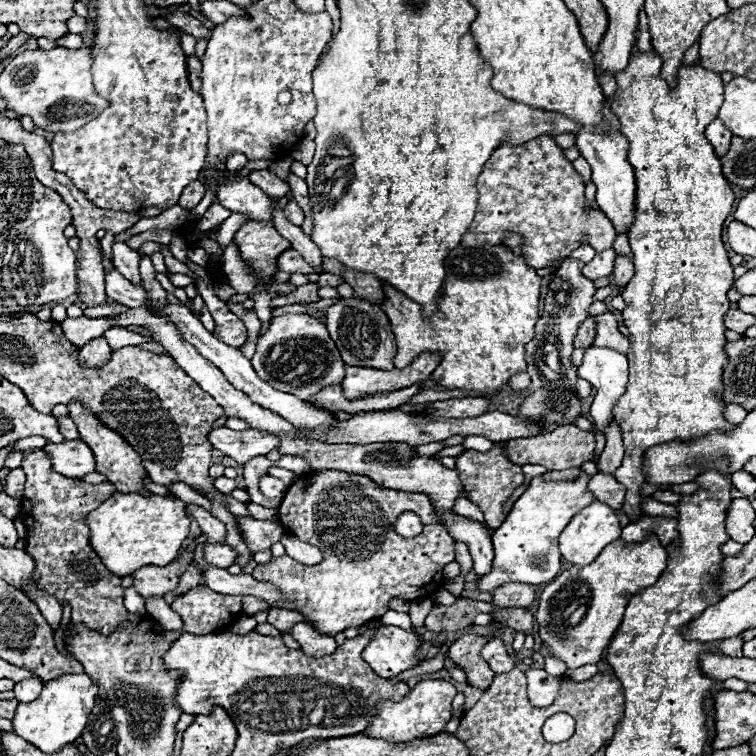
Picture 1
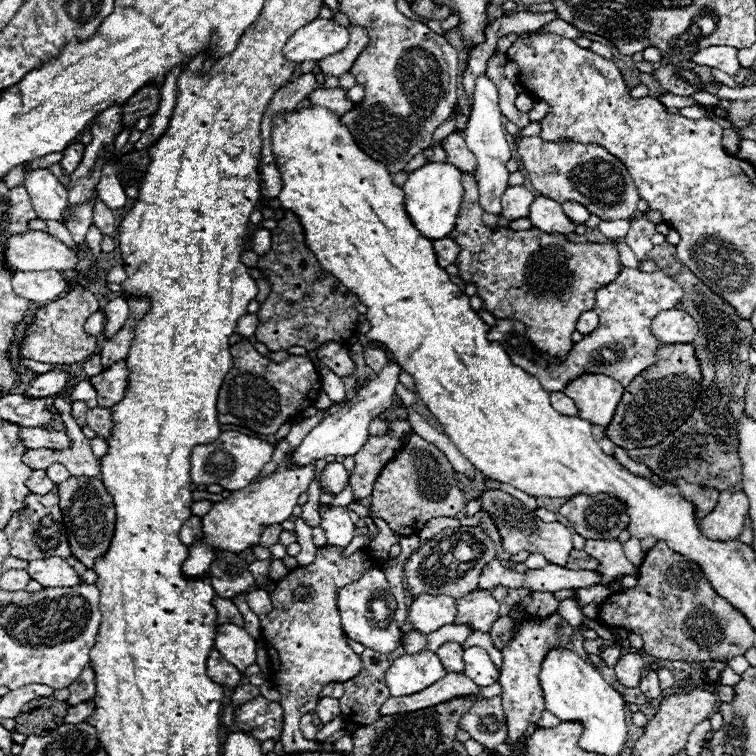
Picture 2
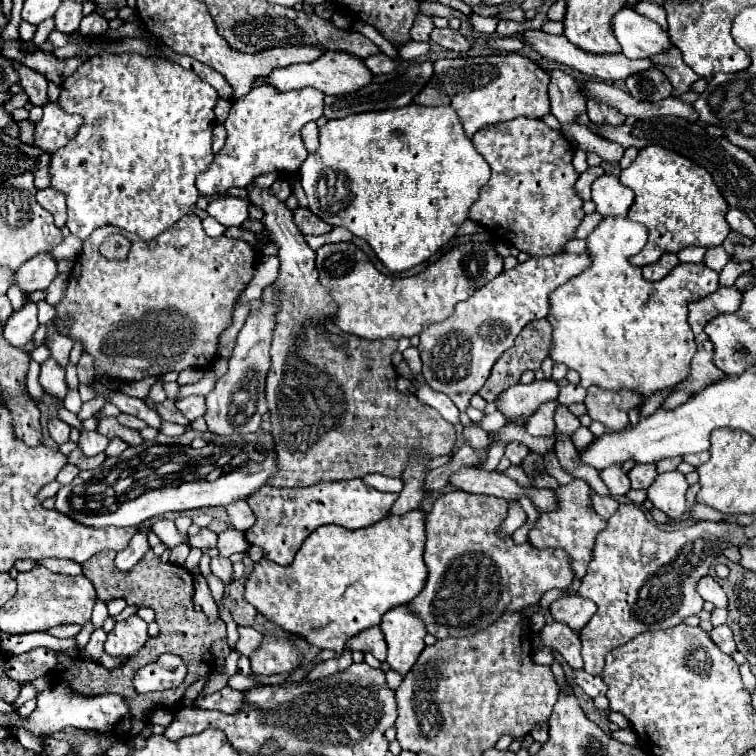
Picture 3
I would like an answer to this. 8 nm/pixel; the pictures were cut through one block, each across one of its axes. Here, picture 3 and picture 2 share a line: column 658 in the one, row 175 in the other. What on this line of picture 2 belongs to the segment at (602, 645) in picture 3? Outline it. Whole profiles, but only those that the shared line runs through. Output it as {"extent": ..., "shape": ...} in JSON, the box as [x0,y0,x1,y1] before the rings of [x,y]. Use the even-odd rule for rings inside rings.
{"extent":[516,136,640,220],"shape":[[[540,136],[516,138],[518,156],[528,172],[528,178],[536,192],[558,200],[584,204],[598,218],[608,220],[630,220],[636,214],[636,204],[640,200],[638,190],[626,170],[626,166],[596,144],[578,144],[570,140],[546,142]]]}

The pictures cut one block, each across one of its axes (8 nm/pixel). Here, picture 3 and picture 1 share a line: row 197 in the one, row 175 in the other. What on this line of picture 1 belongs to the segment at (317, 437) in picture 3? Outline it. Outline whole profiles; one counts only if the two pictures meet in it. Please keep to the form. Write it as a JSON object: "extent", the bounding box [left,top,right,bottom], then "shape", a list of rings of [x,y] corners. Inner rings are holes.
{"extent":[248,170,290,200],"shape":[[[254,170],[254,172],[250,172],[248,180],[250,180],[254,186],[262,188],[264,194],[268,194],[270,198],[276,198],[276,200],[290,192],[290,186],[288,186],[286,182],[282,182],[282,180],[280,180],[276,174],[272,174],[270,170]]]}

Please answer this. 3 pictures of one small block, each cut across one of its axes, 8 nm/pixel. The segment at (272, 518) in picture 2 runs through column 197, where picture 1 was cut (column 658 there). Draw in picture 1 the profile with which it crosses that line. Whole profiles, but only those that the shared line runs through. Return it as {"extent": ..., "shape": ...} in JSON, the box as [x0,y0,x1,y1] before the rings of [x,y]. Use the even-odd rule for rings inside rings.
{"extent":[536,536,668,670],"shape":[[[648,536],[642,544],[624,544],[622,540],[616,540],[612,544],[608,544],[602,554],[588,566],[572,566],[568,570],[564,570],[560,576],[556,576],[542,592],[542,602],[538,606],[536,612],[536,620],[538,620],[538,634],[542,640],[544,650],[552,656],[558,658],[560,662],[566,664],[566,668],[574,670],[586,664],[596,664],[602,658],[602,652],[606,650],[606,646],[610,644],[610,638],[614,636],[616,628],[622,622],[624,616],[624,608],[628,598],[644,588],[648,588],[652,582],[656,582],[660,578],[660,574],[664,572],[668,564],[668,556],[666,556],[666,548],[660,546],[660,542],[656,542],[656,536]]]}

